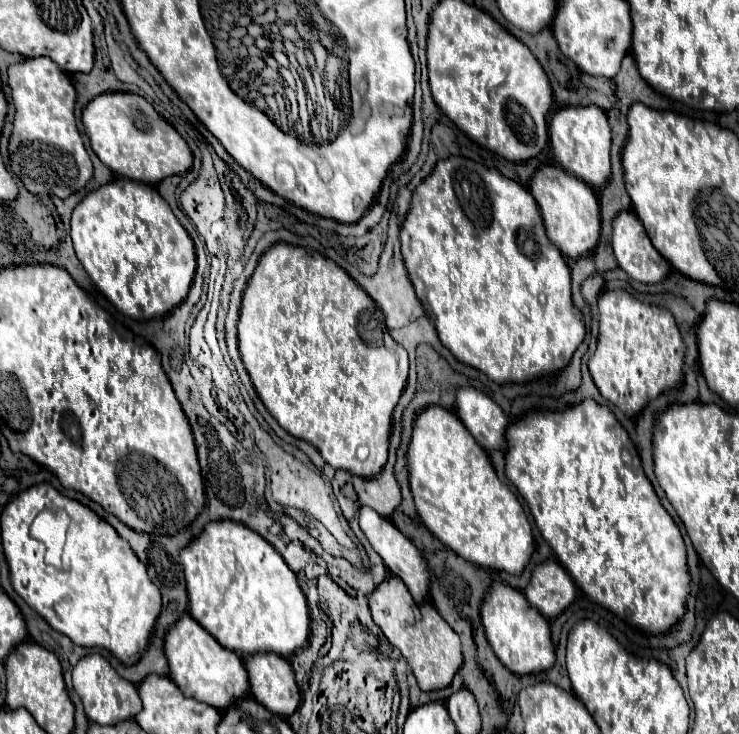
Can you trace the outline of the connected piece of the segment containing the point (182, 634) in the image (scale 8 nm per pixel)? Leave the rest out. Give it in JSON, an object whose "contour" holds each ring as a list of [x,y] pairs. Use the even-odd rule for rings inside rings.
{"contour":[[[188,613],[168,629],[164,637],[164,653],[170,665],[170,679],[184,691],[184,695],[204,701],[216,709],[224,709],[234,699],[248,691],[248,675],[240,657],[224,649],[200,623],[196,623]]]}

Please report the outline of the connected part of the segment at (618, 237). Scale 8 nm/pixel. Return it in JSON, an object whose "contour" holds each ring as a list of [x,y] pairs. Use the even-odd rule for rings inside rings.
{"contour":[[[634,211],[618,213],[612,221],[612,247],[618,265],[640,283],[658,283],[670,271],[670,265],[656,253],[640,219]]]}

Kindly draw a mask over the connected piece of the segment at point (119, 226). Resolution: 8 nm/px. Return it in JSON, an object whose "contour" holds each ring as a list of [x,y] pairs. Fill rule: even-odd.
{"contour":[[[124,177],[100,185],[76,205],[70,235],[94,285],[124,315],[162,317],[188,295],[196,271],[194,243],[156,187]]]}

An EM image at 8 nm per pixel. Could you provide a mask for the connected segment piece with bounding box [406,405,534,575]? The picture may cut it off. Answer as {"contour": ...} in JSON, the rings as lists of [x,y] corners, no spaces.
{"contour":[[[432,405],[416,417],[406,467],[416,511],[432,535],[470,563],[522,573],[534,551],[532,527],[518,497],[498,481],[488,453],[450,409]]]}

